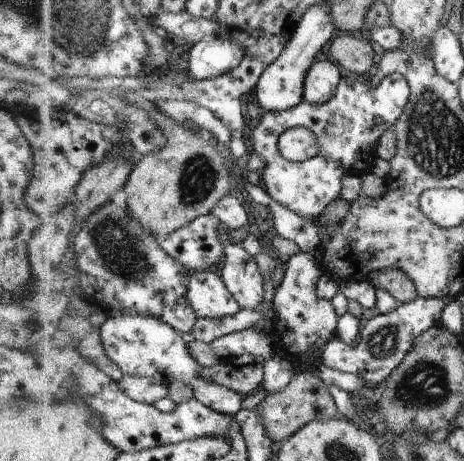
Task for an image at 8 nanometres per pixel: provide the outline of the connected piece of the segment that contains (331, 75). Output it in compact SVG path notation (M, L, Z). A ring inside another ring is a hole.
M327 59L317 60L306 72L303 100L310 104L328 102L341 82L338 65Z

